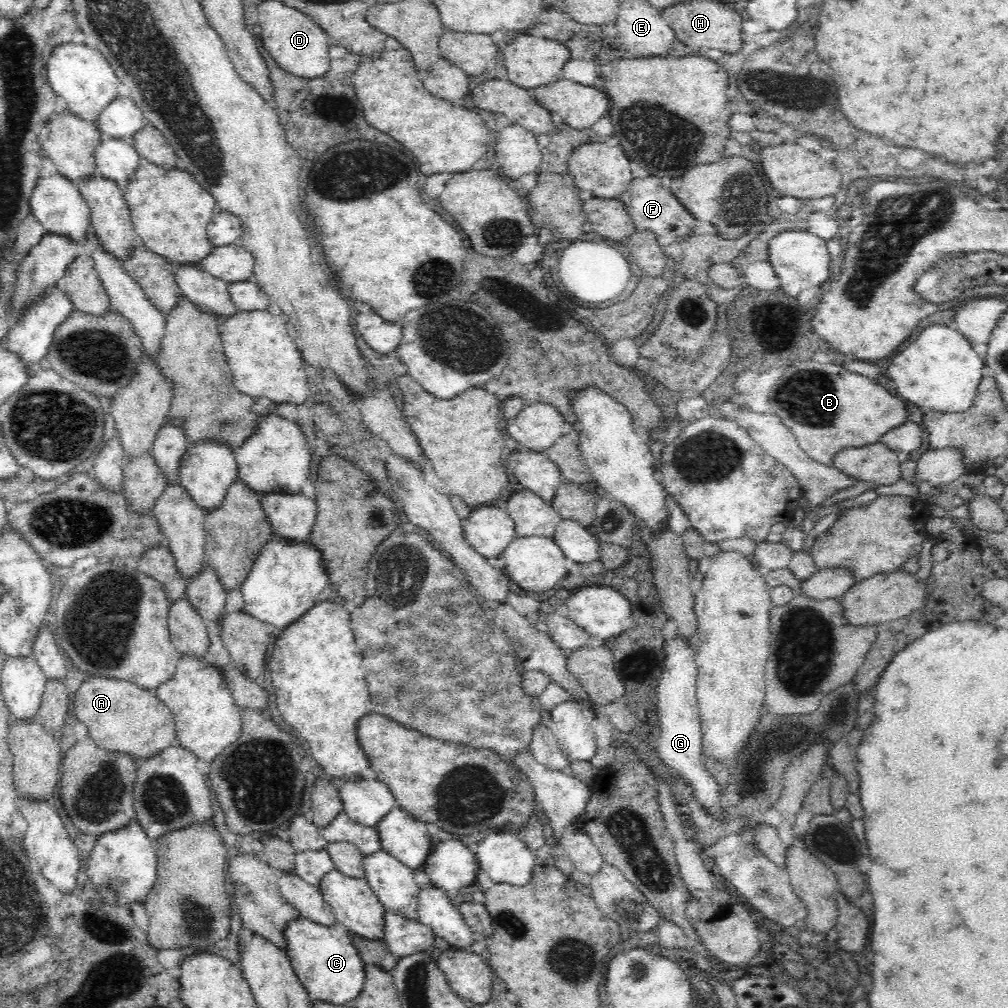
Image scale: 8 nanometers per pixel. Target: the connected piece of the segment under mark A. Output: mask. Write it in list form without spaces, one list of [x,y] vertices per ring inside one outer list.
[[[90,676],[72,698],[73,713],[88,728],[88,736],[102,750],[122,753],[134,760],[154,758],[177,742],[172,711],[154,694],[133,682]]]

